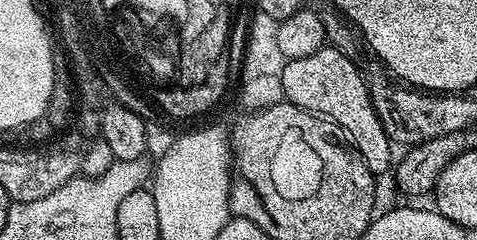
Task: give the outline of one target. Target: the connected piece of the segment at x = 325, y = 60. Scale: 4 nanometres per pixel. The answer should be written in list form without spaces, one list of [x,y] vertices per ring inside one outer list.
[[[329,47],[317,49],[304,59],[286,61],[280,69],[282,92],[291,105],[306,109],[328,121],[335,121],[346,134],[349,144],[358,150],[368,171],[375,175],[391,172],[396,161],[395,146],[385,133],[373,107],[363,70],[356,66],[355,58],[345,57]]]

